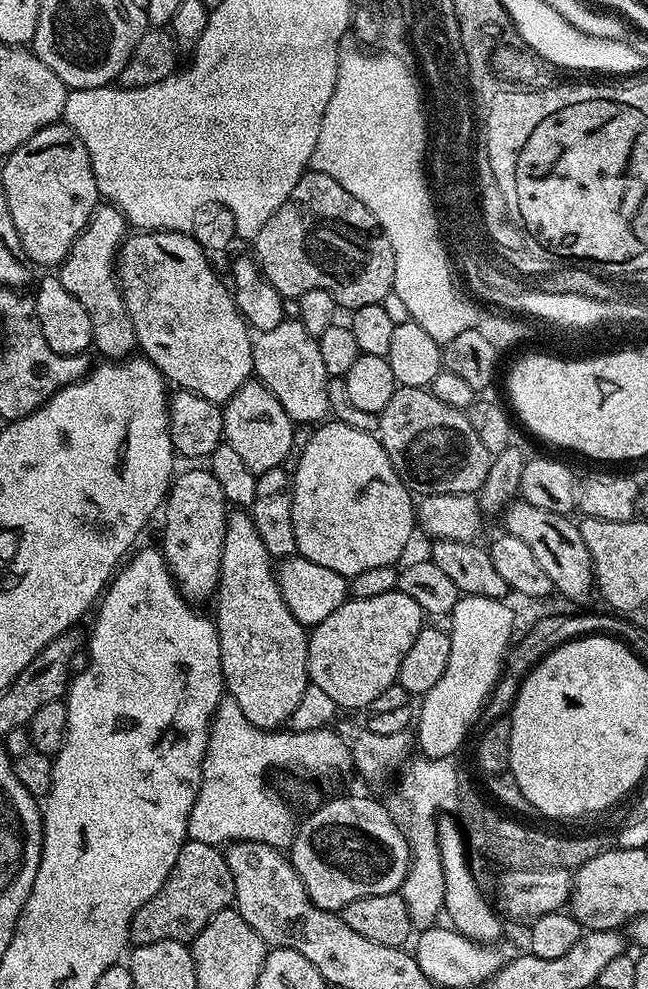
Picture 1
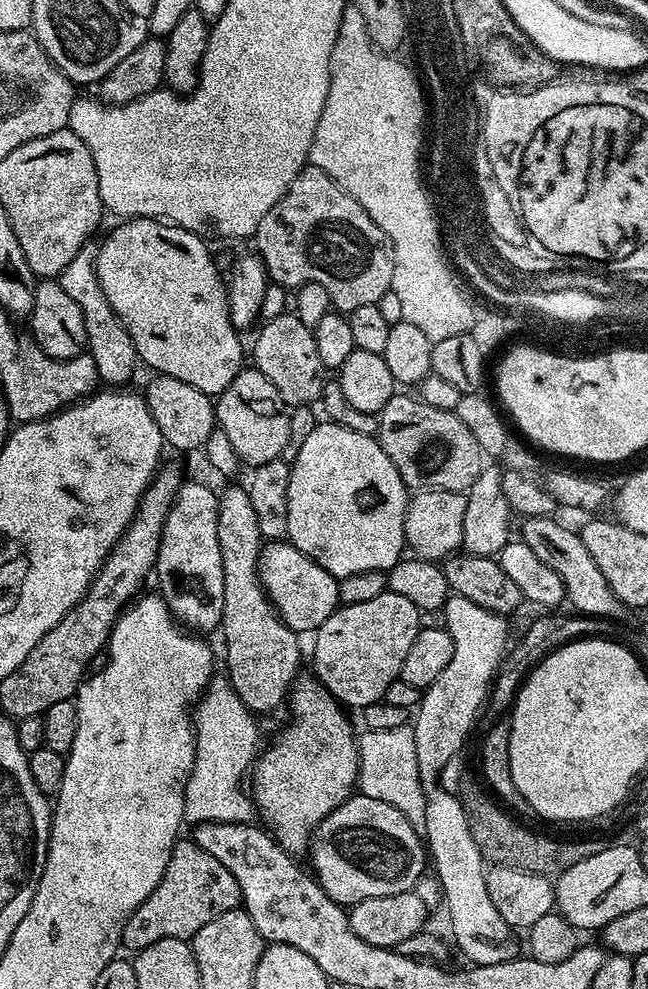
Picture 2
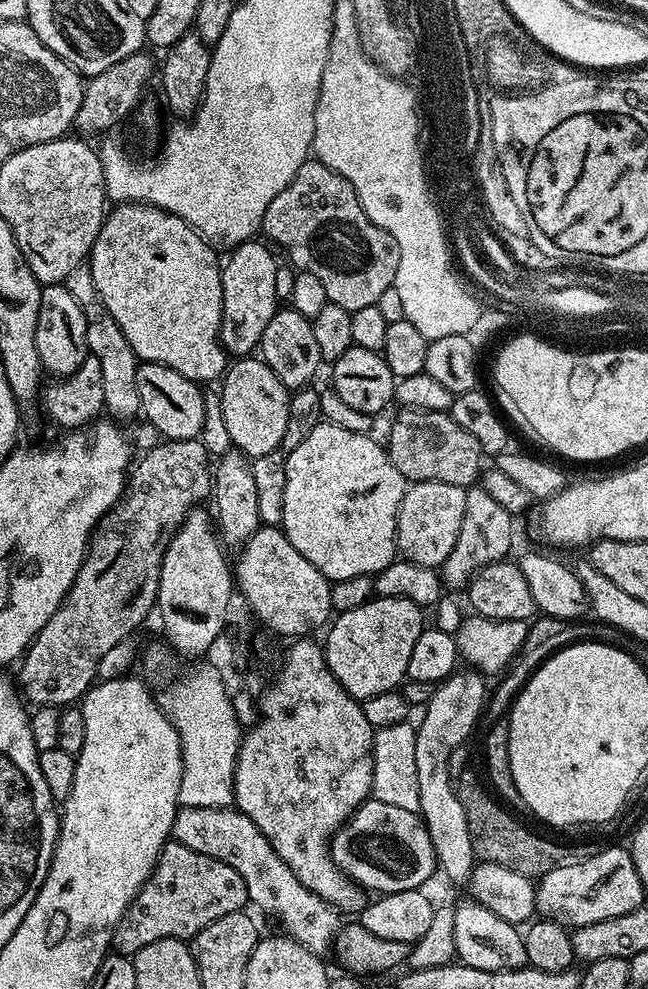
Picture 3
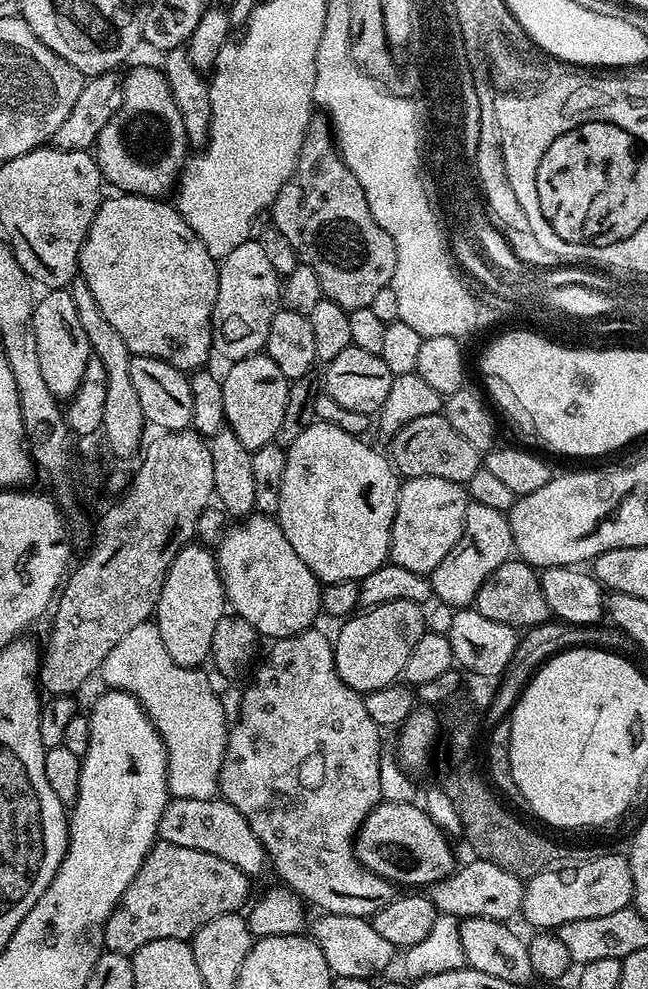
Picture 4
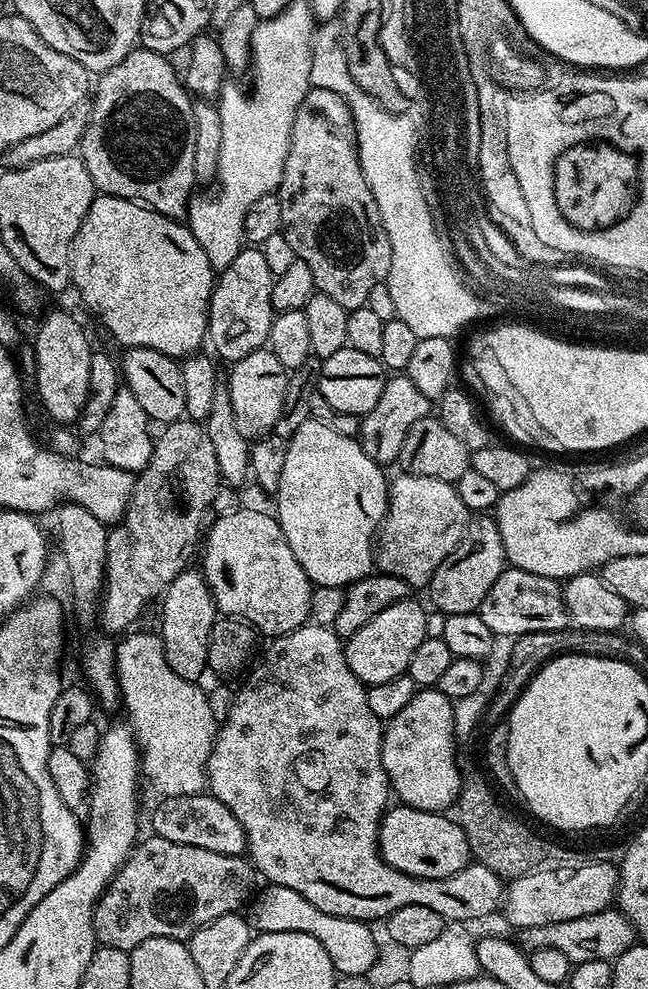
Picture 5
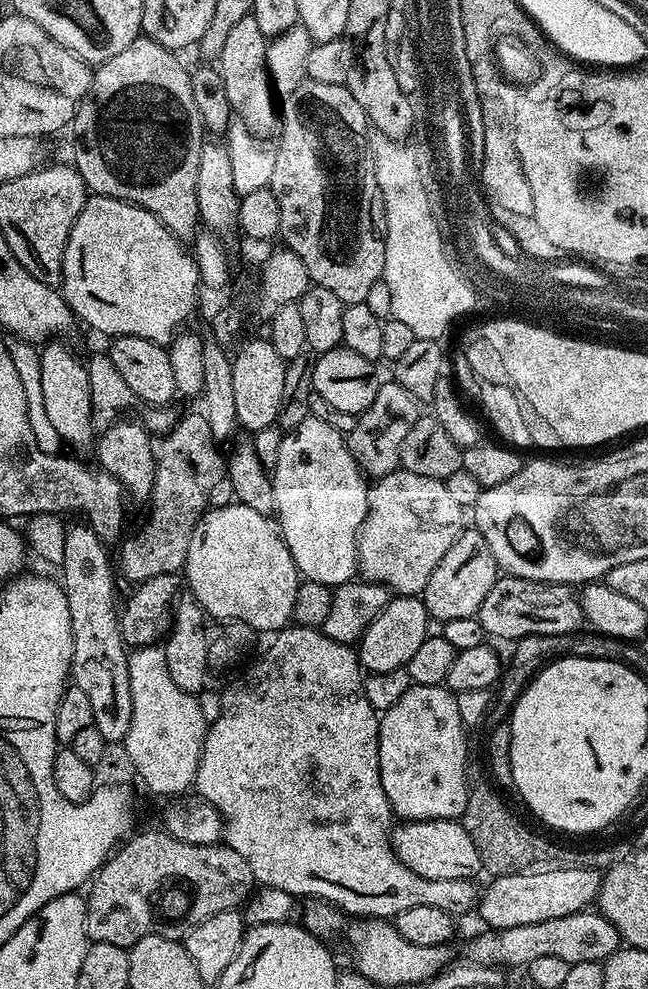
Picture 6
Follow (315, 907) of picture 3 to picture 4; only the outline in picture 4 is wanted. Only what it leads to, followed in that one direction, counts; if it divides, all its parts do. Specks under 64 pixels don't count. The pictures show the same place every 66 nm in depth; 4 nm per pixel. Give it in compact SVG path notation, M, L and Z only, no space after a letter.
M172 798L162 810L162 818L158 822L157 837L165 844L186 846L186 850L202 850L206 854L214 854L214 858L222 858L230 862L230 866L238 866L250 878L256 878L266 872L268 856L264 852L262 842L258 842L258 834L250 830L250 822L230 806L223 798L199 800L198 798Z

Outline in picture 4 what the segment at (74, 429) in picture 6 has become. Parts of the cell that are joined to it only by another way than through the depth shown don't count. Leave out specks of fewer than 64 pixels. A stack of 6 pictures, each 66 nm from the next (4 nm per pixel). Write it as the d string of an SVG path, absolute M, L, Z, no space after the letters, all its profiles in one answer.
M53 288L36 300L36 309L32 315L34 342L38 342L38 362L42 366L42 382L50 386L50 394L58 398L70 398L86 374L88 359L92 357L92 347L78 322L78 310L68 288Z

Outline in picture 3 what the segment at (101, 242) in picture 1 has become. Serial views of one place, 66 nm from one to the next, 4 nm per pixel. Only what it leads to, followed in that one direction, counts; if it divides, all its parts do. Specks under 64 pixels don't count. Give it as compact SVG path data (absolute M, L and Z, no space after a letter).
M87 263L80 264L64 280L63 286L74 294L74 302L82 306L82 314L86 318L86 342L88 351L98 358L102 370L102 394L104 395L104 412L117 421L125 422L131 416L139 417L140 399L138 398L138 366L141 361L136 359L134 350L130 350L130 342L126 342L126 334L118 330L118 322L110 318L98 290L94 286L94 274L90 274Z

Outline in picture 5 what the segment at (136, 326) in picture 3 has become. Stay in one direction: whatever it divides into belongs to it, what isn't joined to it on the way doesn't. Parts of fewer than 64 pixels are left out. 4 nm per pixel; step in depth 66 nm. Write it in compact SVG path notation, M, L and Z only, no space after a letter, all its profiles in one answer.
M97 195L70 250L71 287L80 300L100 319L100 324L125 349L153 348L173 358L199 353L208 335L209 300L214 285L214 270L206 250L198 246L187 223L172 220L138 204L117 196Z

